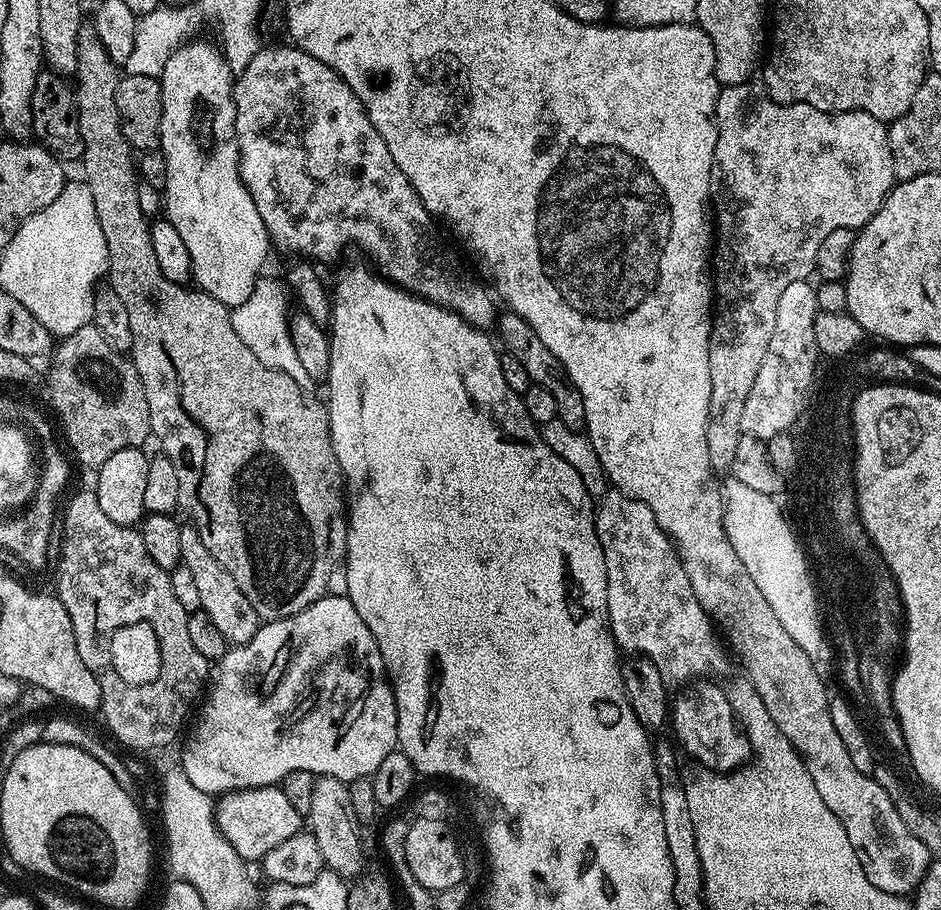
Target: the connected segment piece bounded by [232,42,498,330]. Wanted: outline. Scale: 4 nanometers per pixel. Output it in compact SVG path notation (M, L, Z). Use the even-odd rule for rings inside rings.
M288 42L276 44L273 48L261 47L260 51L254 54L254 58L250 58L250 66L246 66L246 70L242 70L235 77L232 97L236 107L236 141L240 151L240 177L246 190L250 190L250 198L254 198L254 206L258 206L258 214L262 214L262 222L266 222L268 239L273 249L281 248L284 252L297 252L300 255L297 257L307 258L312 262L321 260L322 263L328 264L331 260L339 258L340 251L347 244L357 244L362 251L368 252L370 259L376 260L375 271L399 288L405 288L413 296L420 296L431 304L437 304L443 308L449 308L451 312L457 312L463 320L470 322L476 328L488 330L495 325L498 319L498 307L496 308L497 301L494 299L493 293L487 287L484 289L478 281L471 280L467 270L460 265L459 258L444 249L444 244L440 241L440 232L436 229L437 221L432 213L424 208L414 186L410 186L406 174L402 174L402 170L398 170L394 158L390 158L390 150L386 150L386 142L382 142L382 134L378 134L378 130L374 130L362 102L356 97L354 90L350 90L350 86L346 86L343 78L330 66L326 66L326 62L318 62L318 58L306 54L302 49Z

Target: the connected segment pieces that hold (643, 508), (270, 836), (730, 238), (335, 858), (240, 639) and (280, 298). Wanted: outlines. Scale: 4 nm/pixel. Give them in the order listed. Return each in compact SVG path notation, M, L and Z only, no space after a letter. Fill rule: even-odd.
M608 490L598 500L595 510L598 542L606 558L608 625L612 627L617 649L625 653L628 651L628 654L639 654L643 659L654 662L654 666L658 666L658 674L662 674L665 684L669 686L684 686L697 678L711 677L711 672L722 671L725 649L718 639L714 621L698 602L690 586L690 578L686 578L684 563L676 552L676 545L672 543L672 537L658 526L650 506L630 498L625 492Z
M283 787L243 788L237 792L226 792L214 804L216 830L221 832L234 846L234 850L246 862L263 861L274 846L282 846L293 834L301 831L302 818L286 798Z
M760 82L729 84L721 87L720 97L714 113L716 122L716 149L712 152L712 180L714 181L714 315L711 317L712 333L708 339L710 350L710 410L706 422L706 447L710 453L710 466L717 474L731 473L734 458L738 451L738 442L745 436L742 430L742 413L746 398L750 398L750 389L754 387L754 378L758 378L758 369L762 358L766 358L766 349L770 347L770 338L774 334L774 322L778 318L778 298L782 298L790 282L808 280L816 270L818 246L833 230L850 228L859 230L874 218L874 214L884 204L884 198L897 183L894 174L894 158L890 154L888 129L885 121L874 118L865 112L823 112L809 104L780 104L768 94L768 89Z
M333 776L319 777L306 820L307 823L312 823L310 831L318 842L318 850L322 850L325 869L334 871L343 878L356 878L365 871L364 844L360 841L362 827L355 817L350 788L345 781Z
M181 527L180 534L182 540L180 563L186 570L190 570L190 574L194 574L194 582L200 599L200 611L210 614L214 626L218 626L222 638L226 638L229 645L248 644L262 623L254 606L250 606L250 598L246 598L246 594L238 590L238 582L234 582L226 566L222 566L222 562L218 562L218 558L214 558L214 554L210 554L206 546L202 546L202 538L196 528Z
M257 279L254 290L250 294L250 298L246 298L246 302L231 309L234 334L238 334L238 338L242 338L242 342L246 342L246 347L258 357L258 362L262 362L262 366L282 370L282 374L290 374L290 378L294 378L294 382L298 382L300 388L311 389L314 382L310 378L310 374L306 374L306 369L302 367L300 359L298 359L298 353L294 351L294 342L288 329L289 293L281 281L280 285L276 280L264 279Z

